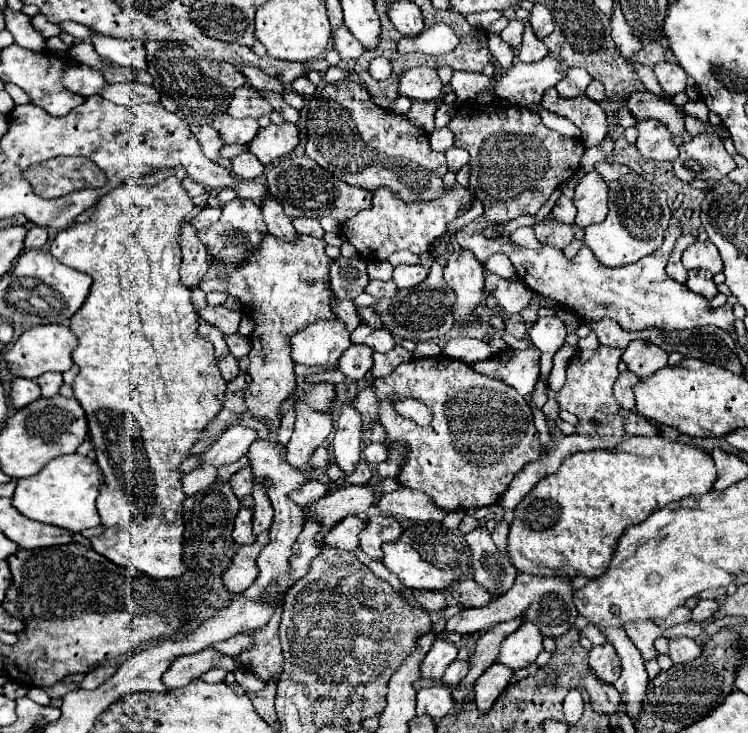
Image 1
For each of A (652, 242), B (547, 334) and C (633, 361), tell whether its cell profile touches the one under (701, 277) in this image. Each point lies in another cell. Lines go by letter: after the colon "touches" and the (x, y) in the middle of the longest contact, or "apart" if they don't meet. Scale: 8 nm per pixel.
A: apart
B: apart
C: apart

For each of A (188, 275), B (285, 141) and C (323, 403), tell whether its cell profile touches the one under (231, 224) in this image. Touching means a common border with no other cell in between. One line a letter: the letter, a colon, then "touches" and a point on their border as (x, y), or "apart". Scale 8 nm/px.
A: touches (204, 245)
B: apart
C: apart

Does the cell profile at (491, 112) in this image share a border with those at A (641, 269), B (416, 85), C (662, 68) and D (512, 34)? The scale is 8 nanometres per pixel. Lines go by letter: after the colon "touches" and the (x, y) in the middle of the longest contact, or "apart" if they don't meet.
A: touches (490, 220)
B: apart
C: apart
D: apart

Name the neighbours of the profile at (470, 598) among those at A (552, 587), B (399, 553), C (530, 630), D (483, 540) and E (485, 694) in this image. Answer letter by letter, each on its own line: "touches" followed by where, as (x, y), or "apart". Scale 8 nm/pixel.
A: touches (479, 607)
B: touches (460, 581)
C: apart
D: touches (484, 587)
E: apart

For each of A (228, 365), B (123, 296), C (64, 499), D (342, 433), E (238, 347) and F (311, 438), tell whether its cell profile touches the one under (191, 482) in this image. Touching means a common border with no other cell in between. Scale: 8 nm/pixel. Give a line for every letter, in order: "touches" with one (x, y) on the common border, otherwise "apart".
A: apart
B: touches (183, 487)
C: apart
D: apart
E: apart
F: apart

